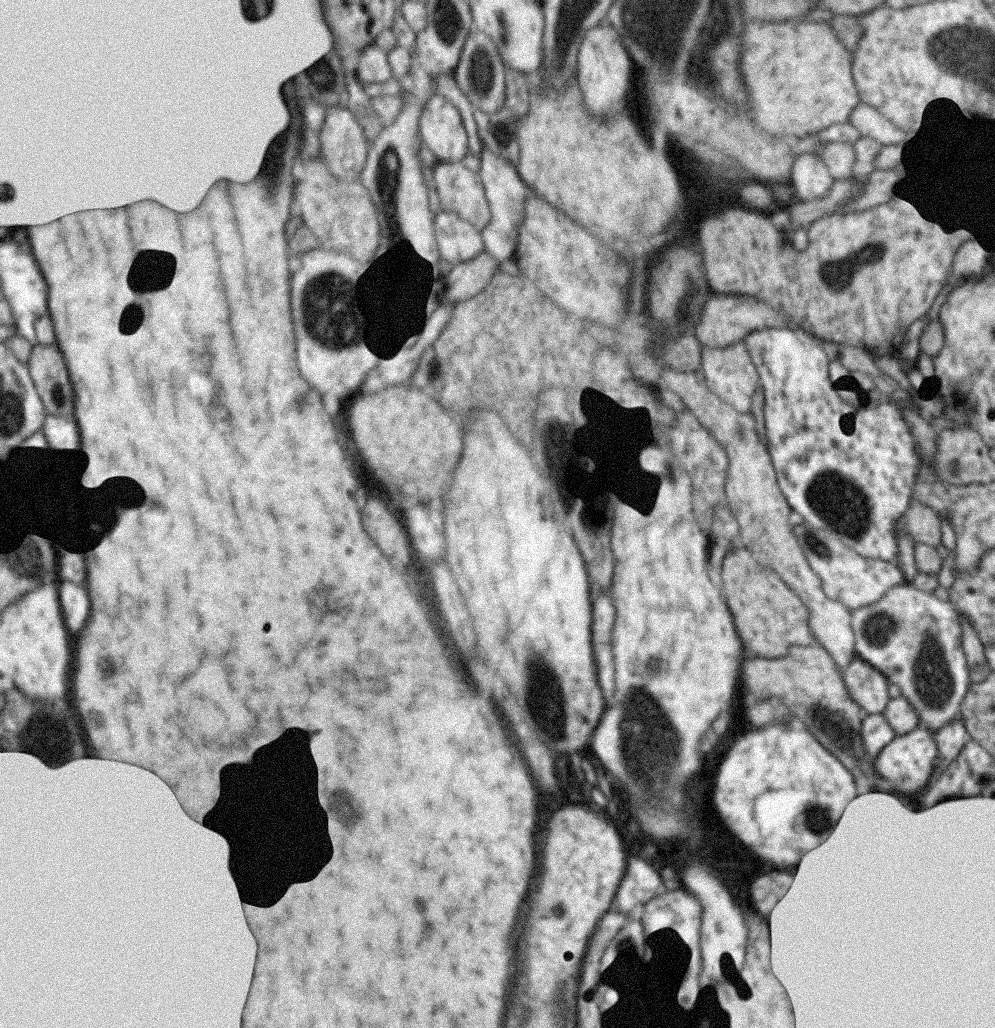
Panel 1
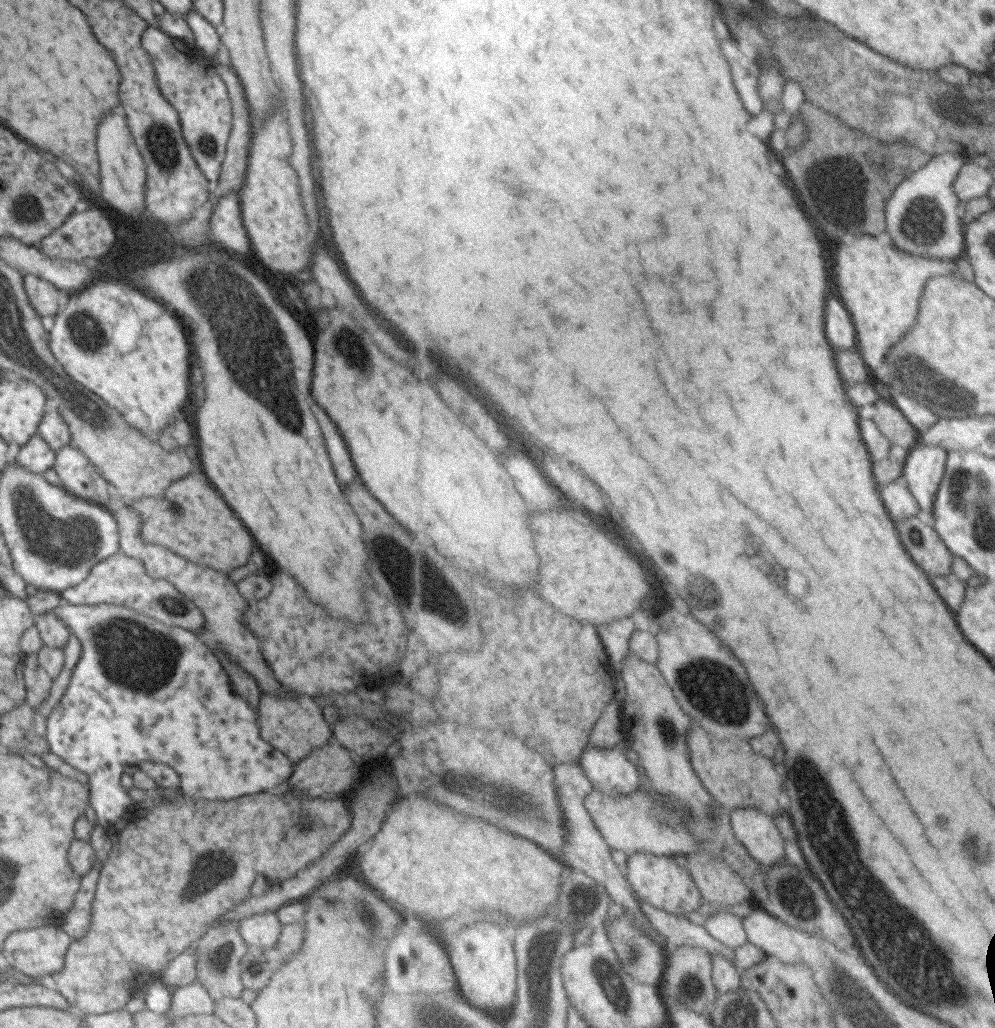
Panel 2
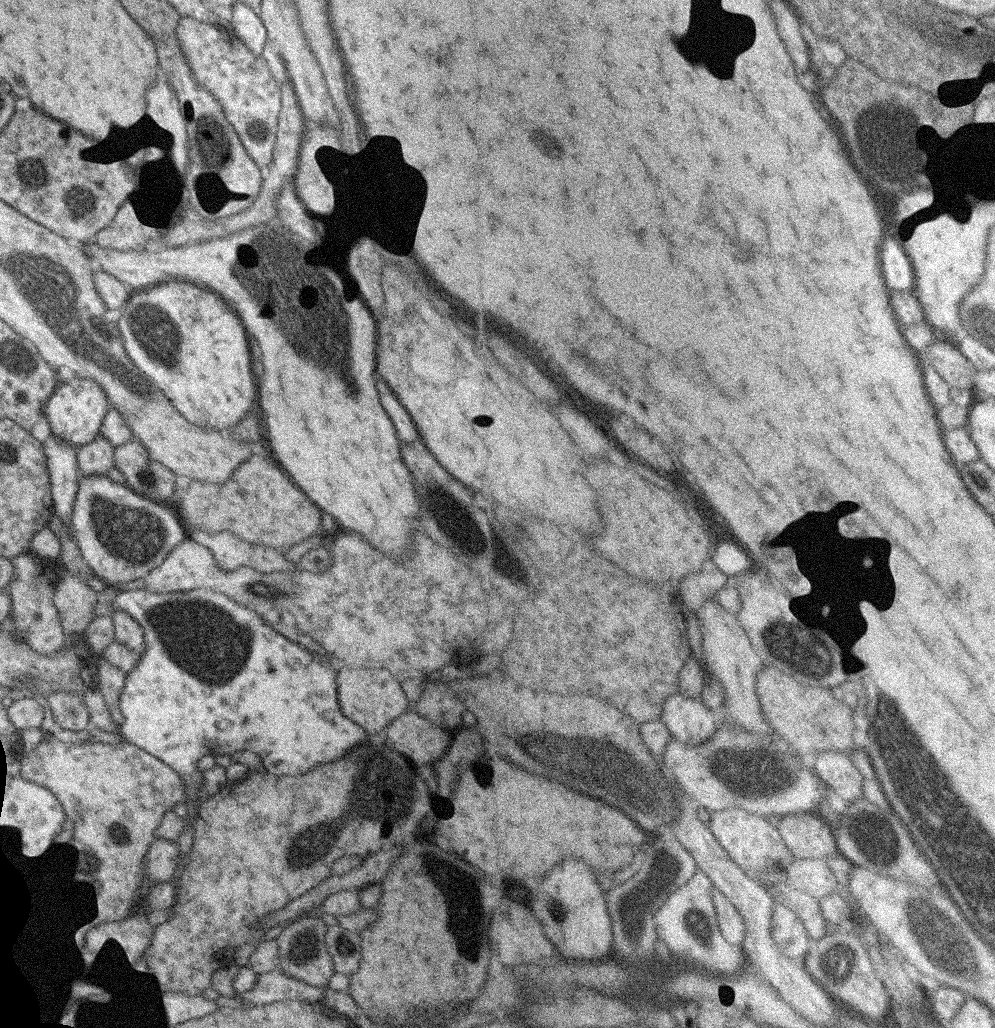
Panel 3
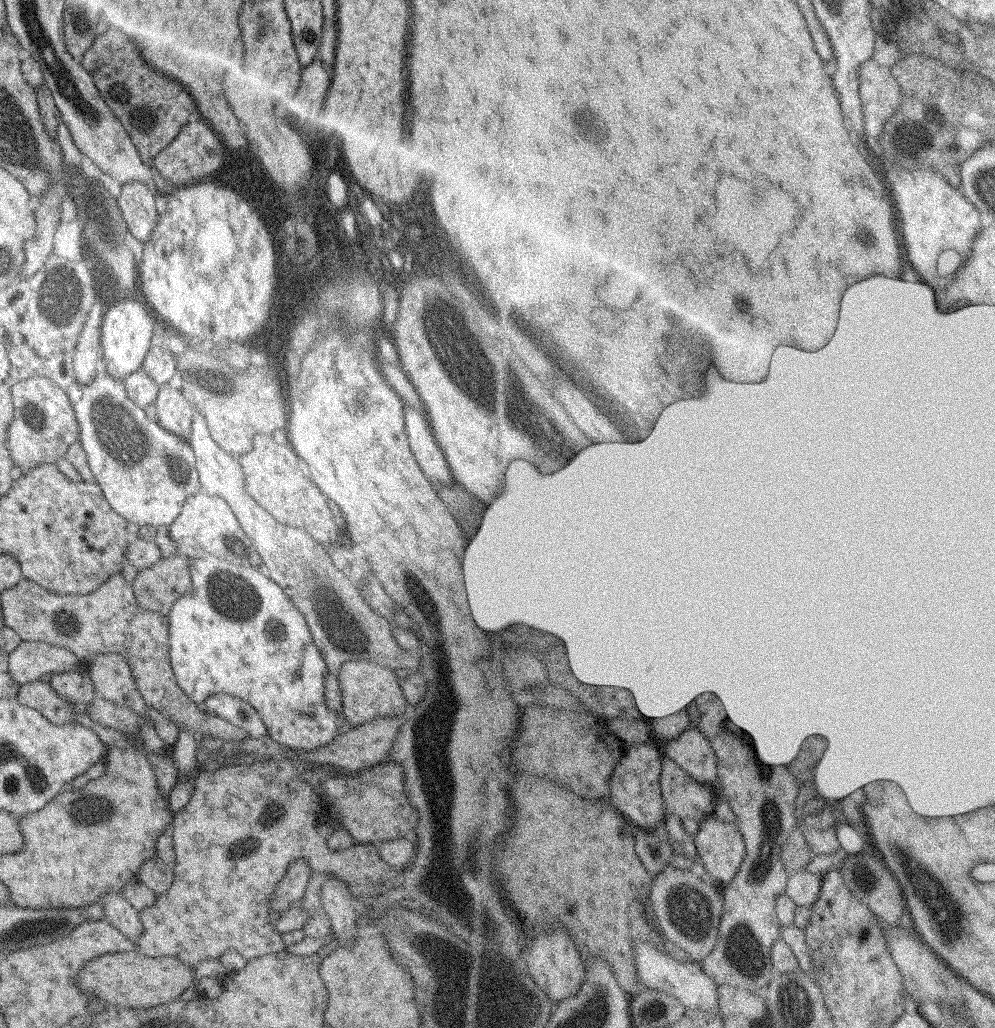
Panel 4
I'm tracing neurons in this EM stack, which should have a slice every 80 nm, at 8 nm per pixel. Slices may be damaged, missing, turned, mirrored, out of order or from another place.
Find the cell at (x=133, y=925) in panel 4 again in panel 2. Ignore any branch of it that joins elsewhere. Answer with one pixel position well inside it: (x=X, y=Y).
(x=35, y=952)

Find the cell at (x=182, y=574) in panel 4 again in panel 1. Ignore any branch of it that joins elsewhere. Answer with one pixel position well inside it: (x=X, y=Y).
(x=922, y=523)

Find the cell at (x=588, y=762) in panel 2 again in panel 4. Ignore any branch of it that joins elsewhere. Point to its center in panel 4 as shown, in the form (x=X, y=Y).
(x=693, y=750)

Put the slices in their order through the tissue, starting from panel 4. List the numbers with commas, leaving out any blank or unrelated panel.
4, 1, 2, 3

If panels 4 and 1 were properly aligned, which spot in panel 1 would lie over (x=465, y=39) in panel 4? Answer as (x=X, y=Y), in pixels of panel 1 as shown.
(x=454, y=903)

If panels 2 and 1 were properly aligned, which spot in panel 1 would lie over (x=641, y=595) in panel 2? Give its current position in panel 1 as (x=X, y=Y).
(x=364, y=414)

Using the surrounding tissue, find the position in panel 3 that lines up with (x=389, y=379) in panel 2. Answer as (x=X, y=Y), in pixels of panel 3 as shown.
(x=450, y=351)

